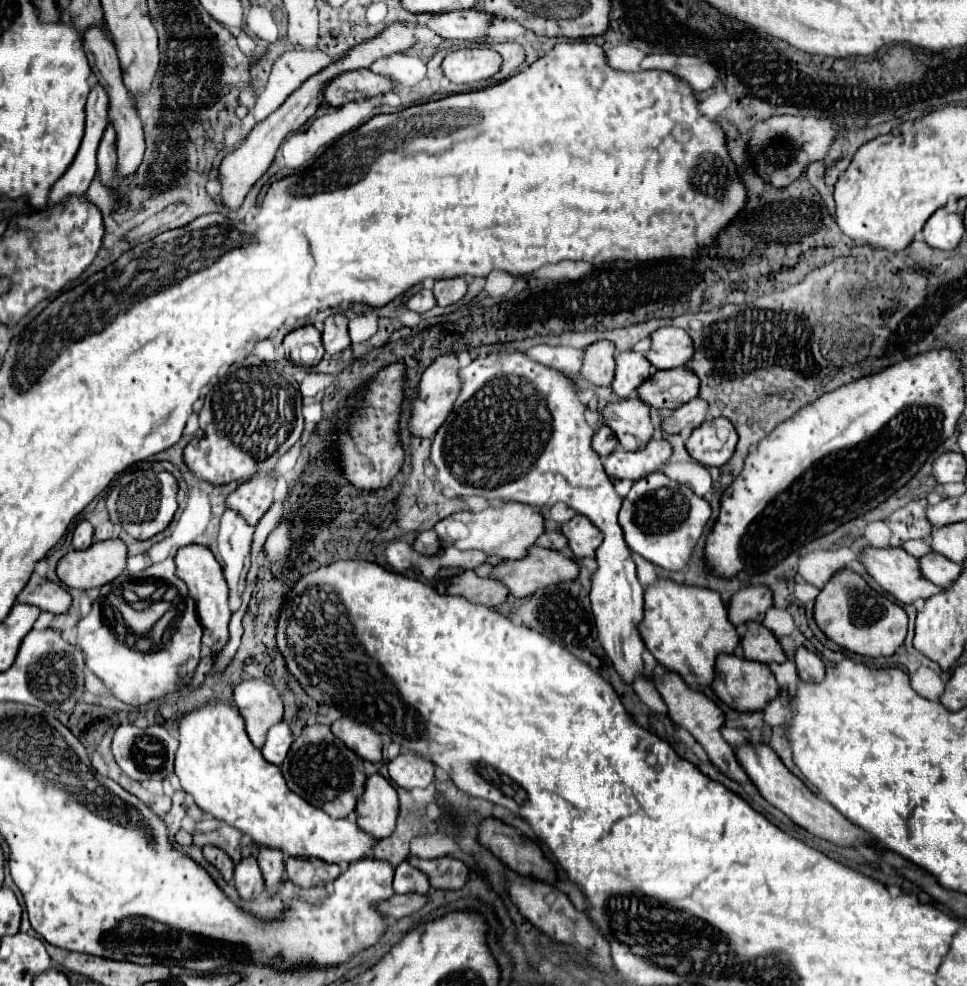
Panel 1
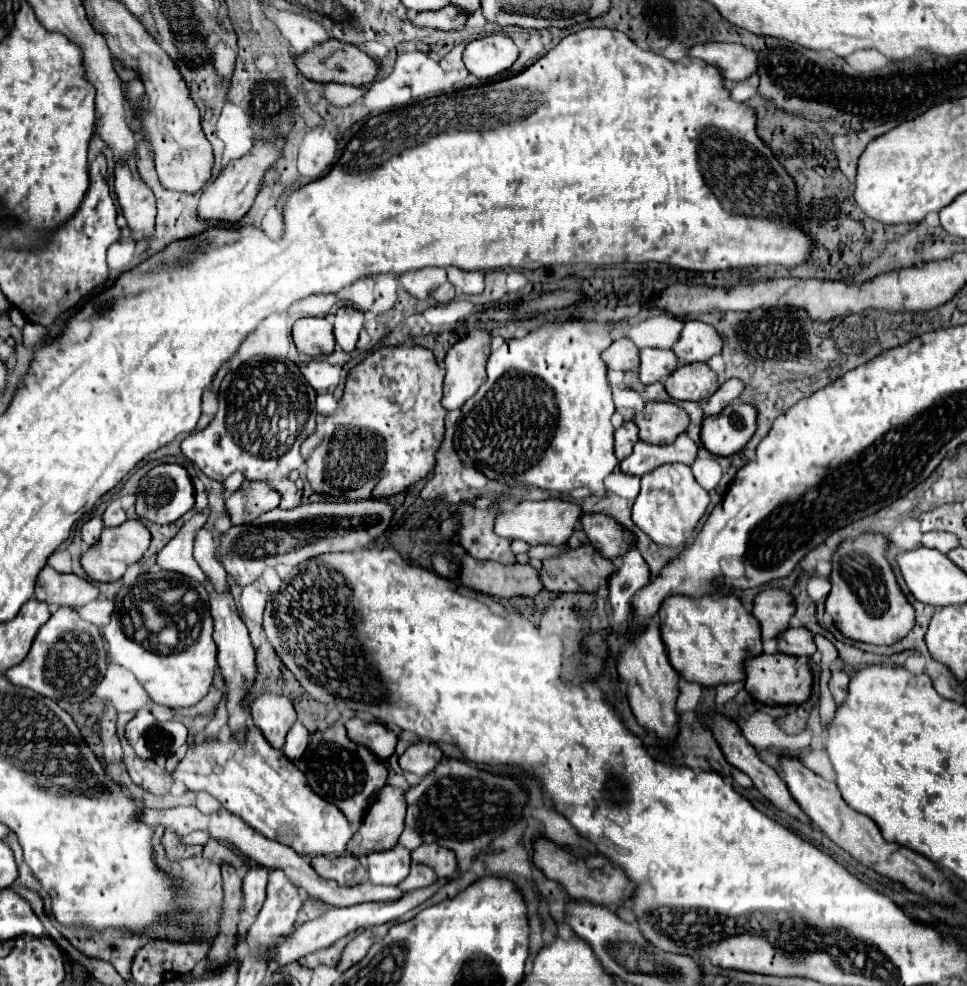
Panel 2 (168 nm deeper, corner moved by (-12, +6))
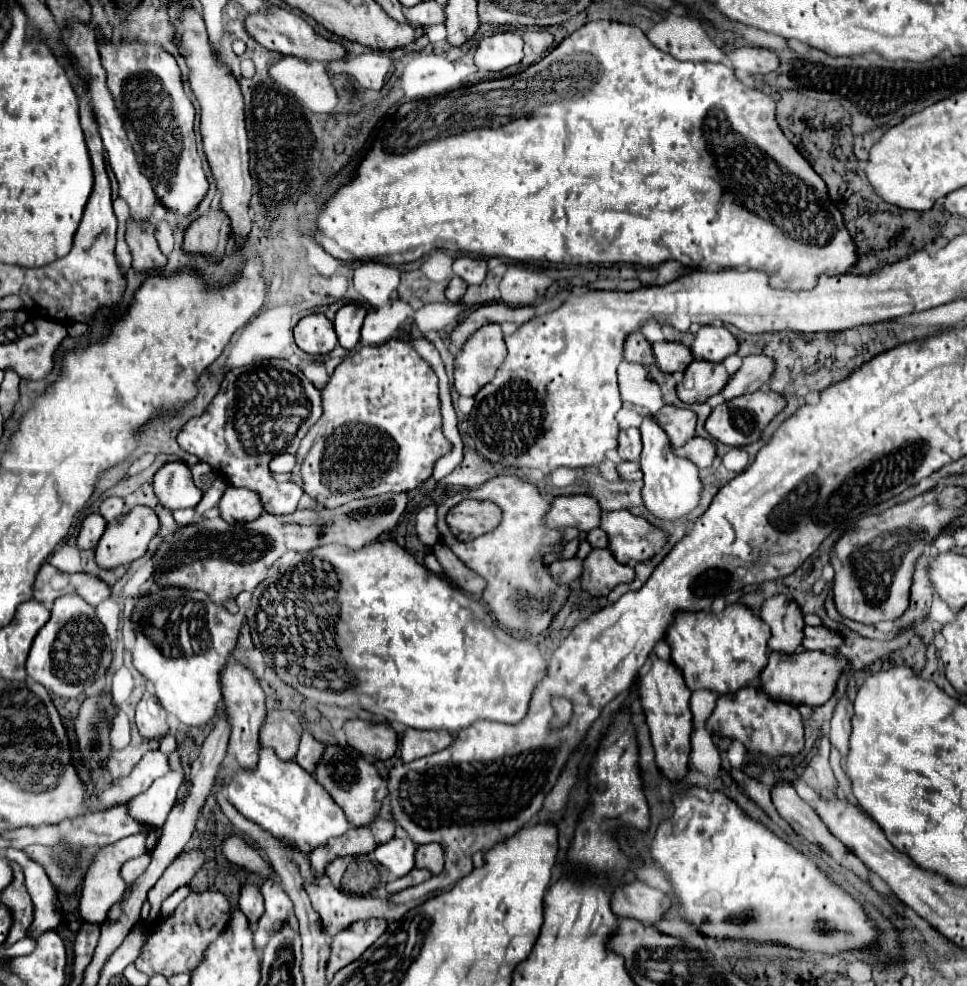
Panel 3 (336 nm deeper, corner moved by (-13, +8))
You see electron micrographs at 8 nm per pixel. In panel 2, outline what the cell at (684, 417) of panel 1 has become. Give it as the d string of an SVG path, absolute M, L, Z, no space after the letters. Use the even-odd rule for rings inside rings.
M731 378L731 380L723 382L723 386L705 402L705 406L703 406L705 416L719 414L727 404L735 402L743 390L745 390L745 384L739 378Z

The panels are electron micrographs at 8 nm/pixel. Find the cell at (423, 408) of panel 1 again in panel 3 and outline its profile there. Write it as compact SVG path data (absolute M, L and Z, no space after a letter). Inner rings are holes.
M498 324L478 328L456 354L454 388L462 396L474 396L494 378L496 368L506 358L506 344Z

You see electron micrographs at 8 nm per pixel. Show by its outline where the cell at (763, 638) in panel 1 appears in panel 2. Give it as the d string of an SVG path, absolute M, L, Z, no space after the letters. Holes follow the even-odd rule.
M789 628L783 632L783 636L777 640L779 650L791 656L807 656L811 658L815 654L815 642L813 634L807 628Z

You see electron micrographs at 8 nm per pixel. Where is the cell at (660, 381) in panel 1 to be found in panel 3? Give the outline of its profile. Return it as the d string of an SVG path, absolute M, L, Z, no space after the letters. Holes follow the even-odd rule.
M694 360L686 370L676 386L678 398L686 404L706 402L710 396L718 394L728 382L728 372L722 364Z

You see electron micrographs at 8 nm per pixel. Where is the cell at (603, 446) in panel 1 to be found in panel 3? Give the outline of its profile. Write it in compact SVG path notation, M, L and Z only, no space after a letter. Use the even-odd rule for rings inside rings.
M638 428L620 430L620 436L618 436L618 454L620 454L620 458L622 460L640 460L640 450L642 450L640 430Z

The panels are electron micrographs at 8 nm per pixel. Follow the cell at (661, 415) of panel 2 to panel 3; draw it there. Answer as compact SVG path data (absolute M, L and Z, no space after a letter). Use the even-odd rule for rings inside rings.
M664 406L658 414L652 416L666 436L670 438L670 444L674 448L680 448L694 436L694 426L696 426L696 414L686 408L676 408L676 406Z

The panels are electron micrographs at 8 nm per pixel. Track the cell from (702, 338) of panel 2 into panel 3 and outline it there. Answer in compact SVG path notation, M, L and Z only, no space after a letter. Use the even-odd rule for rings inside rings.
M708 324L696 332L690 350L698 360L722 362L726 356L736 354L738 340L724 326Z

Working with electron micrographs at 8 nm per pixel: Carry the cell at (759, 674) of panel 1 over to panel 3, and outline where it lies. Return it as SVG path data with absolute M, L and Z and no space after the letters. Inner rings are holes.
M770 652L768 664L760 672L760 688L774 700L790 704L822 706L834 692L840 672L846 668L846 660L840 656L830 656L824 652Z

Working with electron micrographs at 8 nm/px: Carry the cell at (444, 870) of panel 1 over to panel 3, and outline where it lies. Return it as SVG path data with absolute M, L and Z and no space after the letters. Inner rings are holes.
M422 844L416 850L416 866L428 868L432 874L442 874L444 870L444 850L440 844Z

